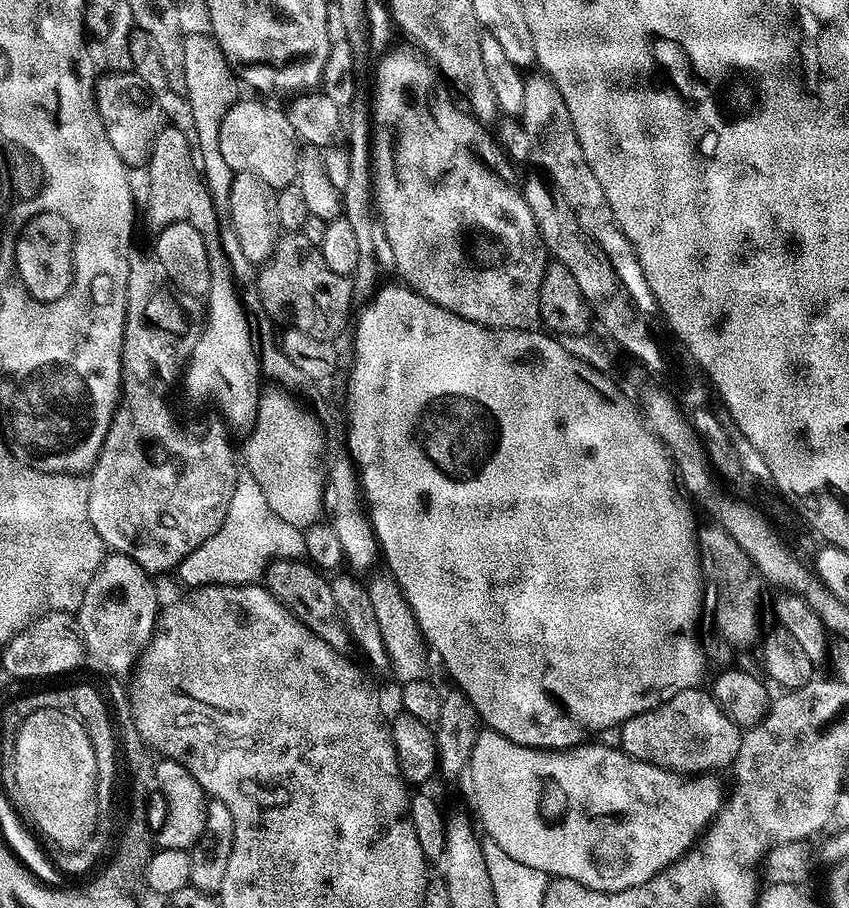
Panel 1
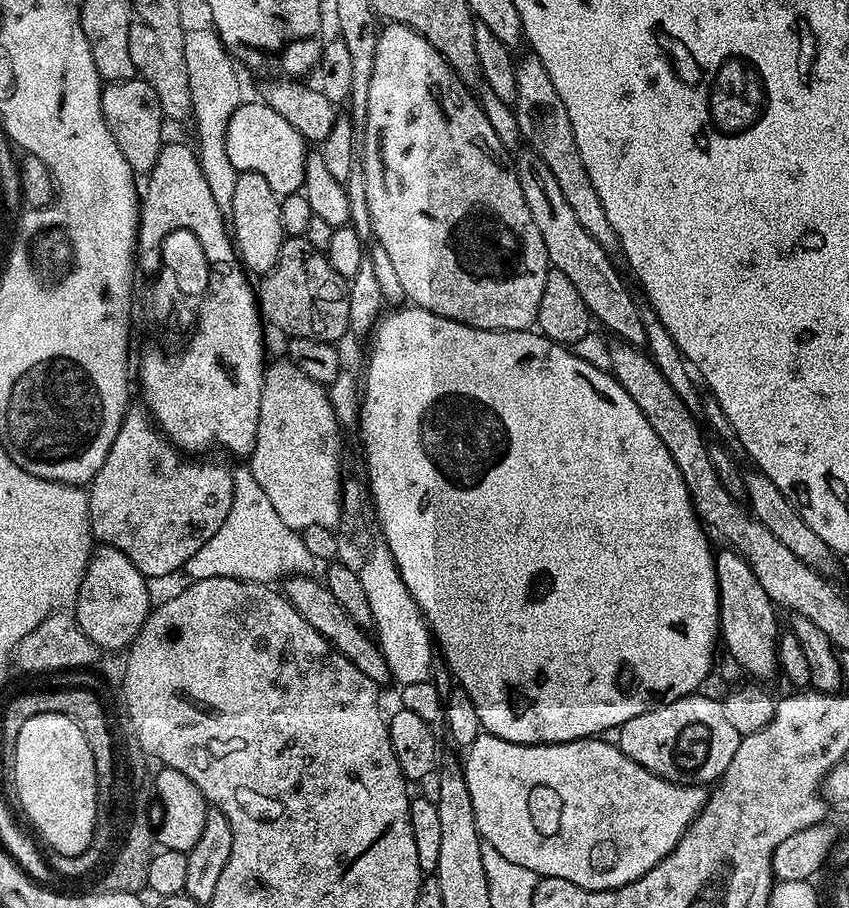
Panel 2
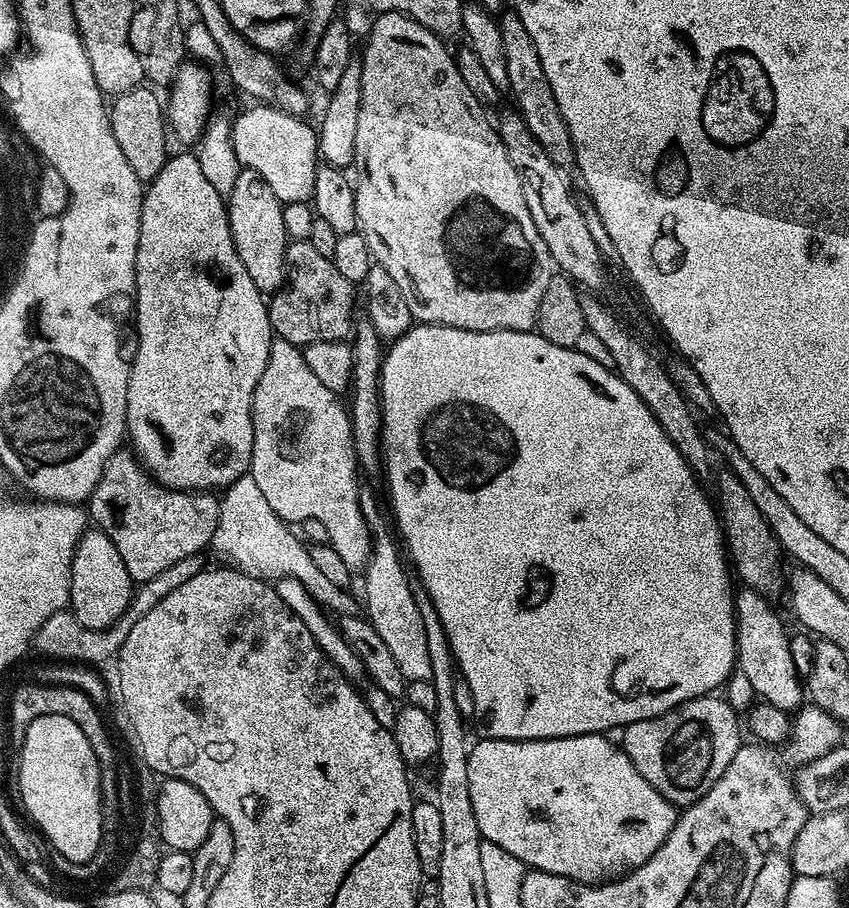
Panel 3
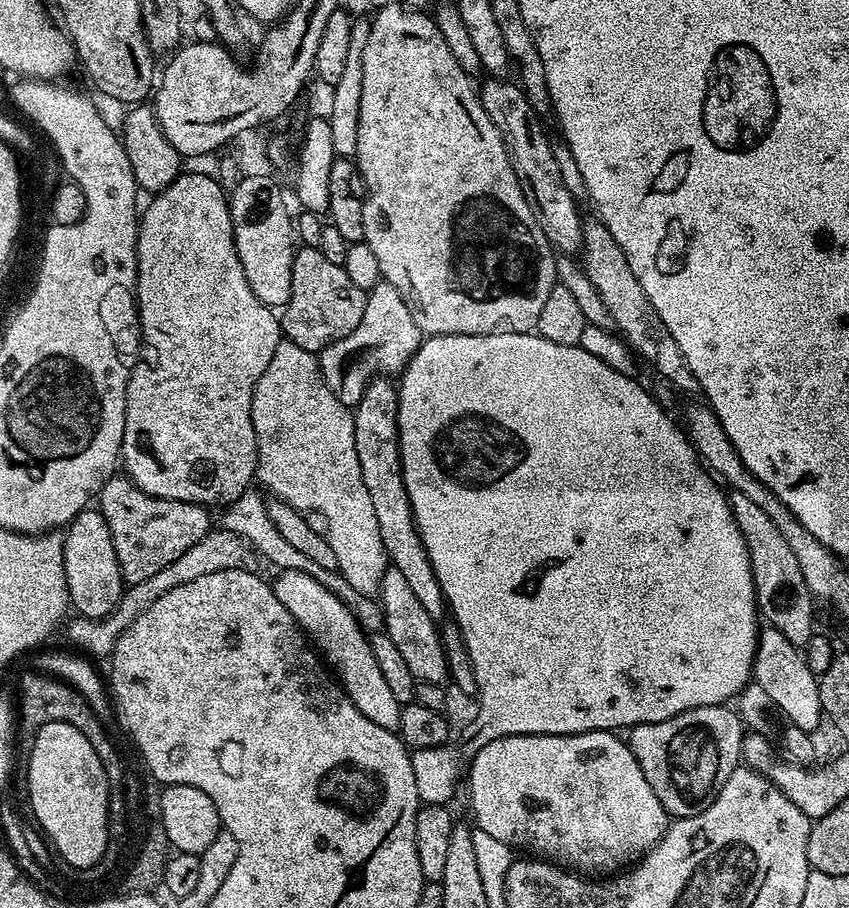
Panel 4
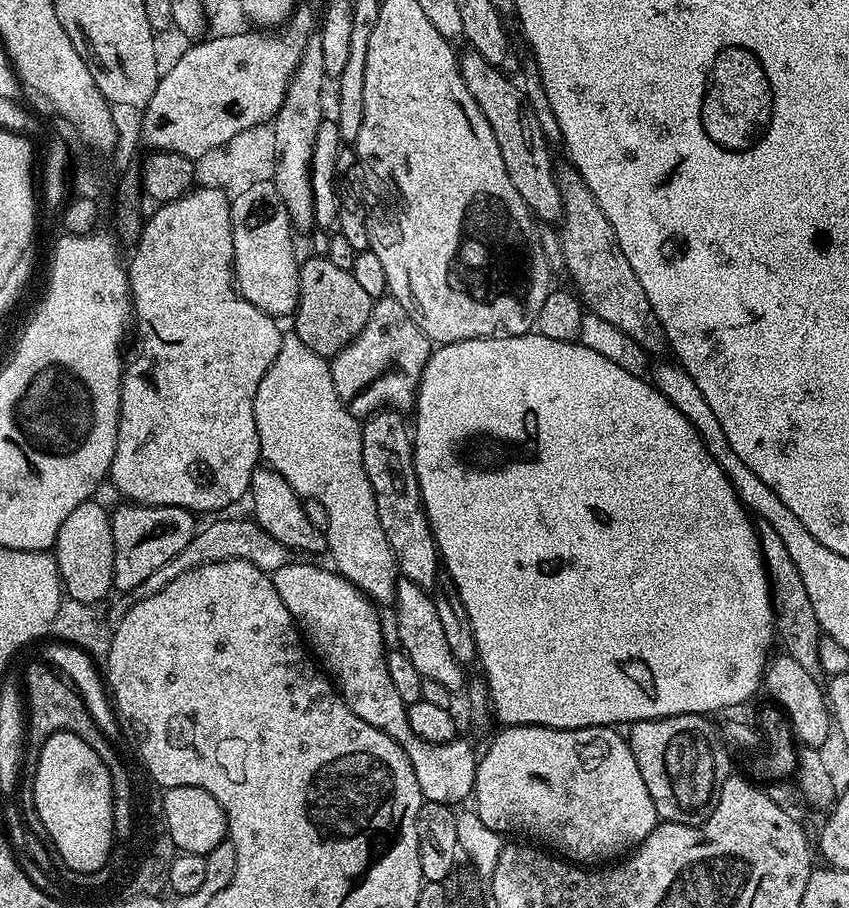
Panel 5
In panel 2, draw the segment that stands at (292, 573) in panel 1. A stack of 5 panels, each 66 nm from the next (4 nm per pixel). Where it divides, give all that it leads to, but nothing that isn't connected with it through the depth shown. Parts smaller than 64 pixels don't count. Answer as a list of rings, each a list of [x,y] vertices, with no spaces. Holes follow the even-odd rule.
[[[292,574],[283,581],[282,595],[291,602],[294,610],[298,610],[298,614],[302,614],[302,618],[306,618],[306,622],[310,622],[310,626],[314,626],[314,630],[318,630],[318,634],[322,634],[322,638],[326,638],[336,651],[350,662],[354,662],[354,666],[358,666],[358,670],[362,670],[362,674],[366,674],[366,678],[370,678],[377,686],[391,685],[393,679],[390,674],[390,666],[386,666],[386,658],[380,653],[379,647],[370,639],[369,633],[365,629],[359,628],[350,618],[350,614],[346,614],[346,610],[342,610],[342,602],[338,602],[338,598],[334,598],[334,594],[330,594],[327,583],[320,581],[319,584],[316,579],[315,575]]]

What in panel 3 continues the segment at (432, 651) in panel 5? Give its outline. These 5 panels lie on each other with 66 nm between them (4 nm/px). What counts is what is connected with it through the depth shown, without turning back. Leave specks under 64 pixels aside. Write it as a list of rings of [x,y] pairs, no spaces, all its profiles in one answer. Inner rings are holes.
[[[377,531],[373,538],[372,553],[367,564],[362,569],[364,575],[364,596],[362,595],[362,604],[366,609],[366,618],[378,630],[382,642],[386,642],[390,654],[394,654],[394,662],[398,662],[398,670],[402,670],[405,681],[409,680],[431,680],[431,666],[429,647],[426,646],[426,631],[423,626],[422,617],[418,612],[417,603],[414,602],[414,594],[411,593],[412,584],[404,574],[404,568],[400,565],[400,560],[396,557],[398,552],[397,543],[388,544],[384,540],[384,532]]]

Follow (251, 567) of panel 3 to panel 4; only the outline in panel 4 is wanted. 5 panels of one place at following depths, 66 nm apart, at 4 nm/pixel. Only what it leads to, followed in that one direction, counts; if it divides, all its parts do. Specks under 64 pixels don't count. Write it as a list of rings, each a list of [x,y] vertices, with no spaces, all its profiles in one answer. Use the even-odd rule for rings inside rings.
[[[245,490],[241,492],[229,503],[232,505],[224,512],[223,531],[233,532],[236,536],[241,537],[244,543],[255,549],[263,559],[265,556],[270,563],[277,564],[275,566],[277,569],[302,570],[306,574],[312,575],[349,608],[350,614],[354,616],[365,633],[383,632],[384,611],[380,609],[379,599],[366,594],[358,594],[358,590],[354,590],[354,586],[350,586],[350,582],[346,582],[346,578],[342,578],[336,572],[331,572],[314,562],[310,562],[310,558],[306,558],[300,551],[294,550],[294,546],[290,546],[290,542],[286,542],[286,538],[282,538],[282,534],[278,534],[278,530],[274,530],[274,524],[270,522],[265,497],[259,491],[256,491],[257,493],[252,491]]]

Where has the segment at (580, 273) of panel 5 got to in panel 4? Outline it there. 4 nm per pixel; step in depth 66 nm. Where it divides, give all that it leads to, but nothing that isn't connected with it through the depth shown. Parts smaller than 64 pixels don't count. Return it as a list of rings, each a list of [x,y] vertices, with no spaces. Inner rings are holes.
[[[596,218],[583,225],[584,242],[582,245],[582,267],[590,282],[602,298],[603,305],[610,312],[615,322],[615,331],[627,342],[637,357],[657,372],[664,380],[669,380],[688,398],[701,395],[700,383],[694,374],[690,374],[690,366],[686,366],[686,358],[682,358],[682,350],[678,350],[678,342],[670,335],[670,330],[658,318],[658,310],[650,306],[650,298],[646,298],[646,290],[638,278],[634,278],[634,270],[630,270],[630,262],[626,262],[626,254],[622,254],[622,246],[614,242],[614,234]]]

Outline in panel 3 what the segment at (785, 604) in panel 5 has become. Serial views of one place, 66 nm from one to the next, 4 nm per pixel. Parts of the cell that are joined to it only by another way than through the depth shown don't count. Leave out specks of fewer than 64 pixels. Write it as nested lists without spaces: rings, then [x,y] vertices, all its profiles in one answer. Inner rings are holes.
[[[727,468],[721,469],[721,471],[718,476],[718,498],[716,497],[716,500],[722,531],[735,564],[735,571],[737,568],[742,580],[740,582],[745,587],[762,593],[769,600],[775,600],[786,586],[786,578],[784,574],[782,576],[782,562],[780,560],[782,549],[773,530],[769,528],[741,480],[736,478],[734,473]]]

